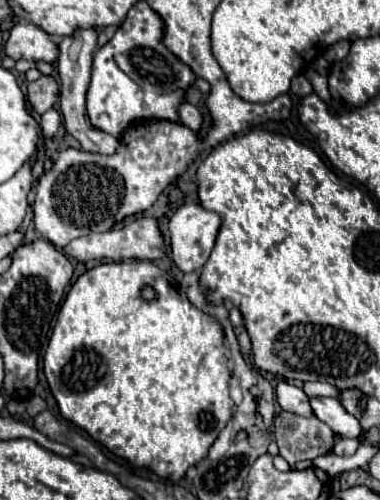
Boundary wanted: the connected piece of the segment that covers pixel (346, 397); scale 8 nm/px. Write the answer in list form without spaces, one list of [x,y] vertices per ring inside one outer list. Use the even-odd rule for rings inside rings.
[[[341,389],[339,393],[341,393],[339,401],[341,401],[341,405],[345,407],[345,411],[351,413],[353,417],[361,419],[361,417],[363,417],[363,411],[361,411],[359,401],[361,401],[361,397],[363,397],[363,391],[359,391],[359,389]]]

